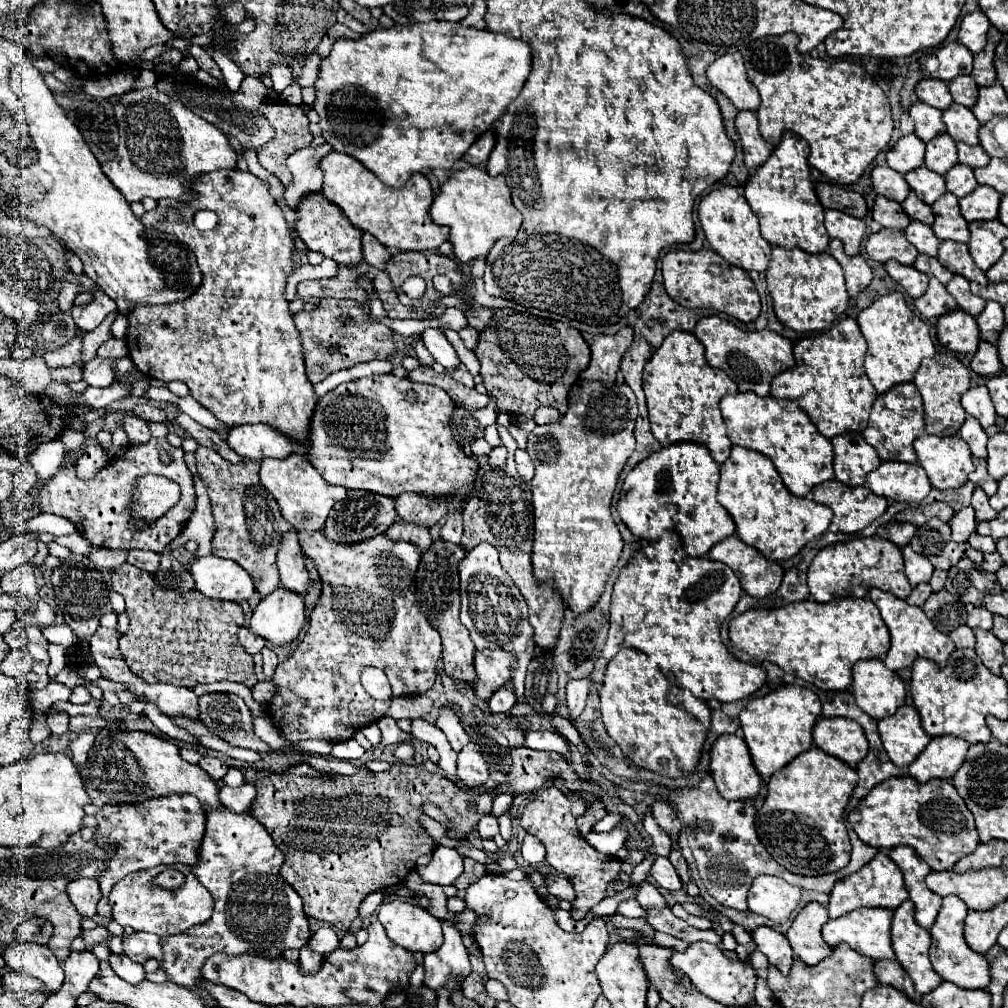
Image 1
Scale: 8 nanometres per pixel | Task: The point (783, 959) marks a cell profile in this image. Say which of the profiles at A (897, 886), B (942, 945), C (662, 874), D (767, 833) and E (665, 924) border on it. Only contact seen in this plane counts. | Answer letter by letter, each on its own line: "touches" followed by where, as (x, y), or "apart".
A: apart
B: apart
C: apart
D: apart
E: apart

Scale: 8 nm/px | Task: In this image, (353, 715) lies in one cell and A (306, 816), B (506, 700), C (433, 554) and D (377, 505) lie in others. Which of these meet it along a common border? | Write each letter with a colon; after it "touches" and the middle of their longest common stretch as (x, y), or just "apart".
A: apart
B: apart
C: touches (422, 609)
D: touches (351, 541)

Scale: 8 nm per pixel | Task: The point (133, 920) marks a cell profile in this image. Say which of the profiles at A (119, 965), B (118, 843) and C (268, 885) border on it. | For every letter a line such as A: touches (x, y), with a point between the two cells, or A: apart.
A: apart
B: touches (116, 883)
C: touches (212, 910)

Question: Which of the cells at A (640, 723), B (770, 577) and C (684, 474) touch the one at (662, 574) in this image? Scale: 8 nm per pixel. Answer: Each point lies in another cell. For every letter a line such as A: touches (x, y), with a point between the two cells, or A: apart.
A: touches (658, 667)
B: touches (730, 569)
C: touches (681, 542)

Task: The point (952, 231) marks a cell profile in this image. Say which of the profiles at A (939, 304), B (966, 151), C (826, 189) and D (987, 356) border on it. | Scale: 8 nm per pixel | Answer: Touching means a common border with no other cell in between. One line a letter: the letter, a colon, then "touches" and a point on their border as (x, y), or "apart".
A: apart
B: apart
C: apart
D: apart

